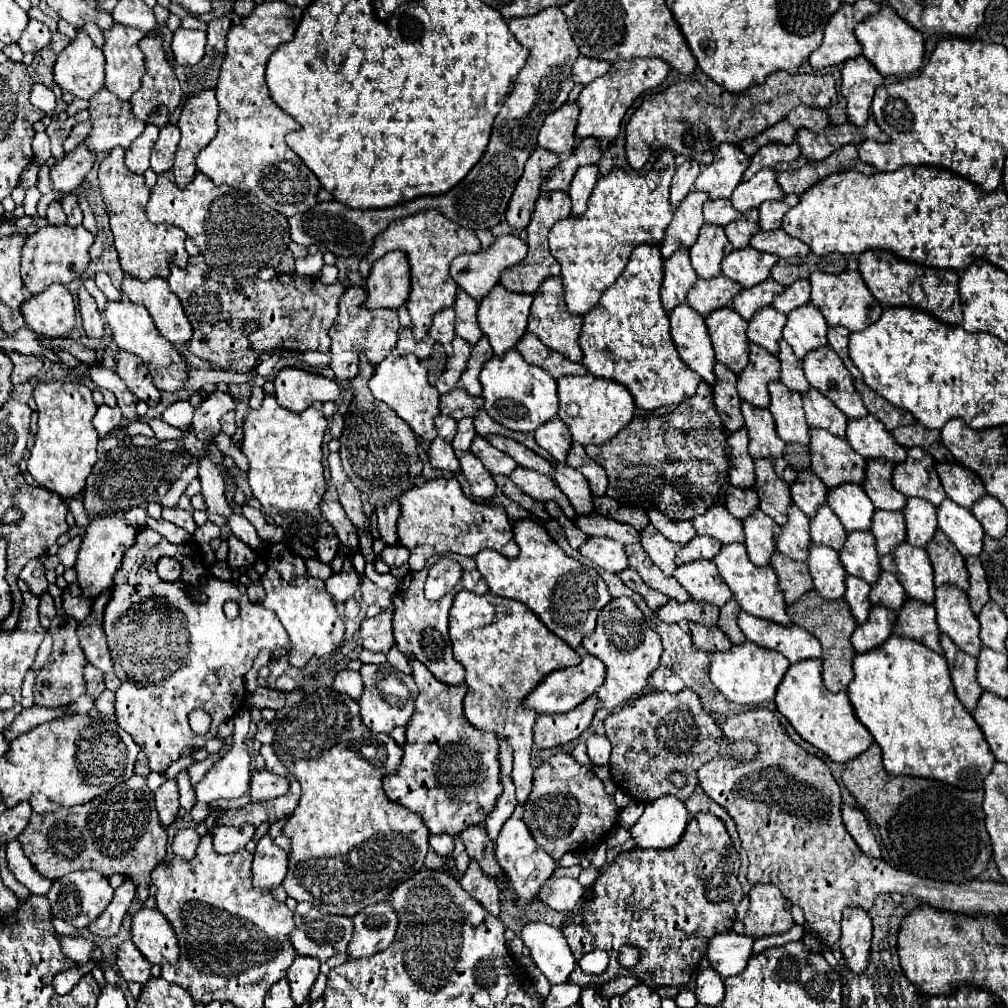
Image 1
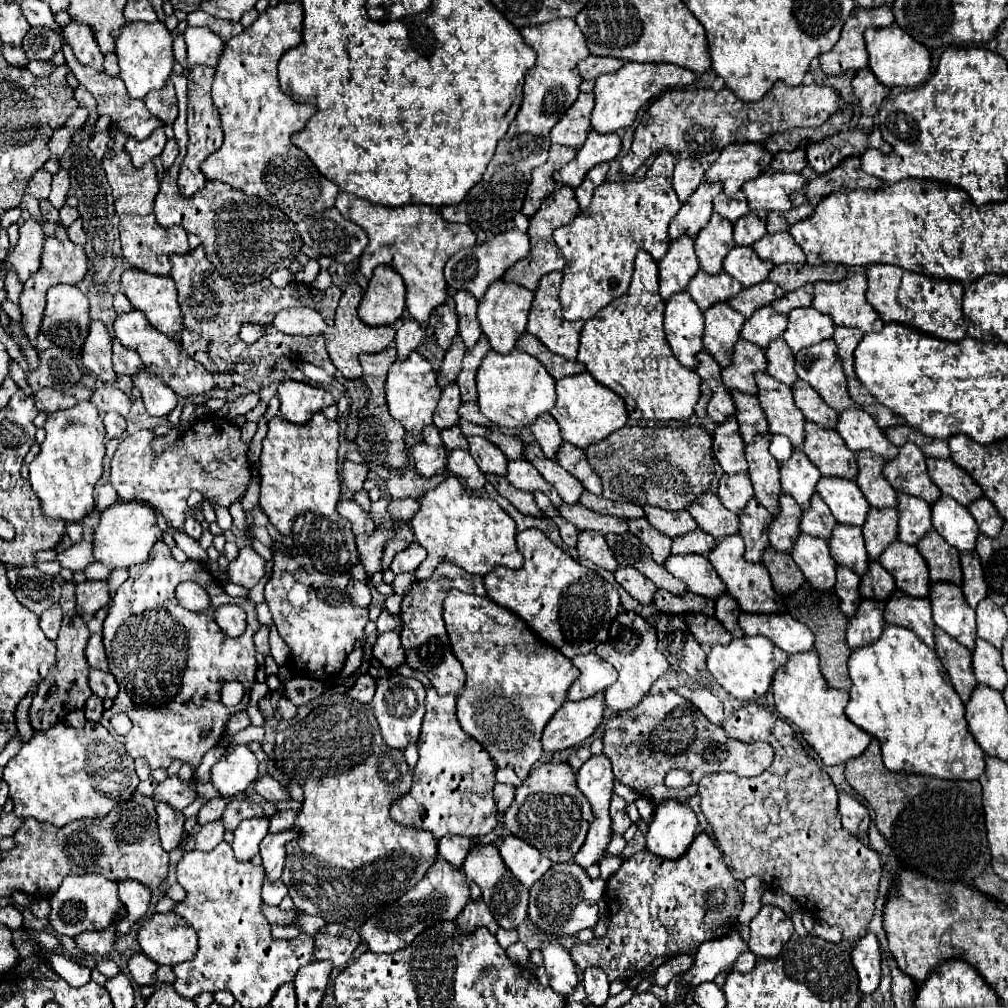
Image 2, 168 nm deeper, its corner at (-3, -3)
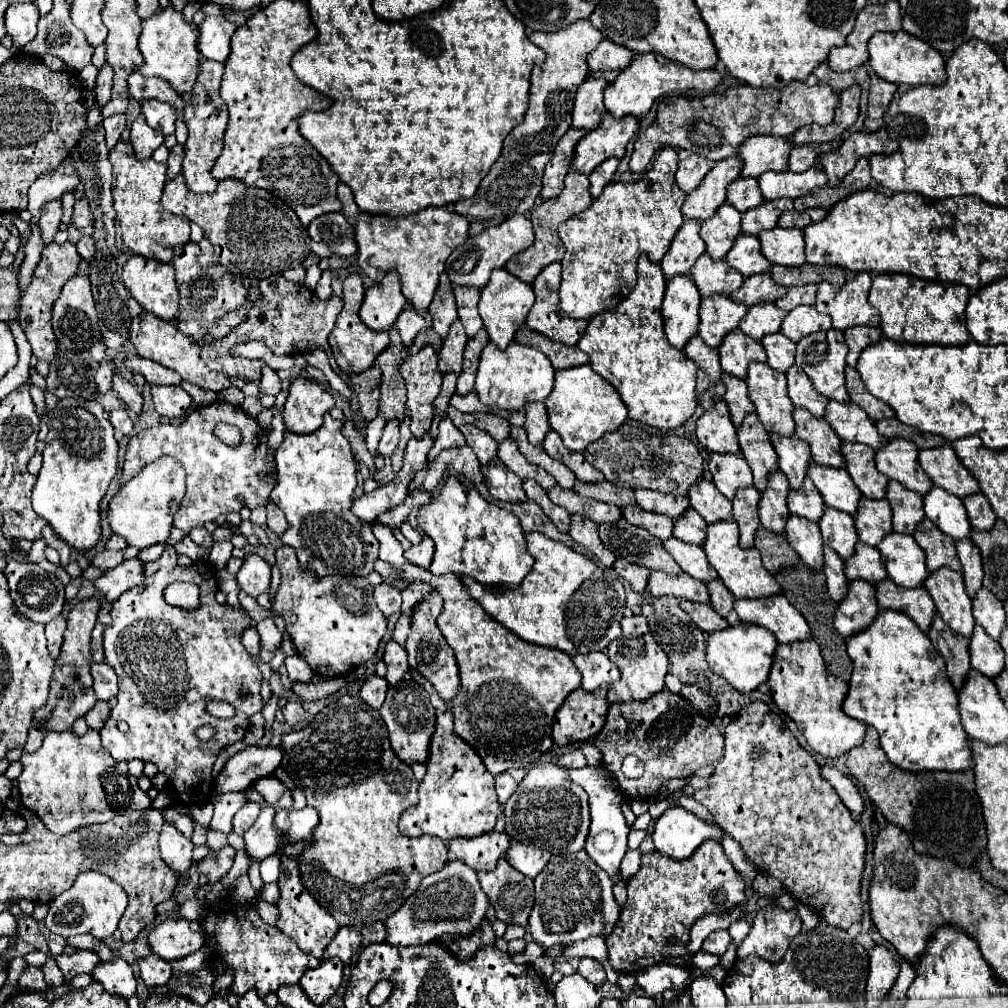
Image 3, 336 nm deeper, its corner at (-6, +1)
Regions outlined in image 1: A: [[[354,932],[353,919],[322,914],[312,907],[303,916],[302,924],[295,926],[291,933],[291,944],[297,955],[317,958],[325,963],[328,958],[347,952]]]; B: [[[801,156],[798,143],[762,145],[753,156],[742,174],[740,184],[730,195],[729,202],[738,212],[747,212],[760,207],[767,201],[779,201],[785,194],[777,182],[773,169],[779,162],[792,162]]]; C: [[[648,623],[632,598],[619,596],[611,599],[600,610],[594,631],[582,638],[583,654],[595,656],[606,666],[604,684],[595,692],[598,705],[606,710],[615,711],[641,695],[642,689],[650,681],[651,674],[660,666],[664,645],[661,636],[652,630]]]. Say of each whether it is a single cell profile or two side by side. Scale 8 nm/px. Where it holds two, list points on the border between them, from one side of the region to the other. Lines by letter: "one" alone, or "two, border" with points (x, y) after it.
A: one
B: two, border (772, 169), (766, 166), (754, 175), (741, 181)
C: one

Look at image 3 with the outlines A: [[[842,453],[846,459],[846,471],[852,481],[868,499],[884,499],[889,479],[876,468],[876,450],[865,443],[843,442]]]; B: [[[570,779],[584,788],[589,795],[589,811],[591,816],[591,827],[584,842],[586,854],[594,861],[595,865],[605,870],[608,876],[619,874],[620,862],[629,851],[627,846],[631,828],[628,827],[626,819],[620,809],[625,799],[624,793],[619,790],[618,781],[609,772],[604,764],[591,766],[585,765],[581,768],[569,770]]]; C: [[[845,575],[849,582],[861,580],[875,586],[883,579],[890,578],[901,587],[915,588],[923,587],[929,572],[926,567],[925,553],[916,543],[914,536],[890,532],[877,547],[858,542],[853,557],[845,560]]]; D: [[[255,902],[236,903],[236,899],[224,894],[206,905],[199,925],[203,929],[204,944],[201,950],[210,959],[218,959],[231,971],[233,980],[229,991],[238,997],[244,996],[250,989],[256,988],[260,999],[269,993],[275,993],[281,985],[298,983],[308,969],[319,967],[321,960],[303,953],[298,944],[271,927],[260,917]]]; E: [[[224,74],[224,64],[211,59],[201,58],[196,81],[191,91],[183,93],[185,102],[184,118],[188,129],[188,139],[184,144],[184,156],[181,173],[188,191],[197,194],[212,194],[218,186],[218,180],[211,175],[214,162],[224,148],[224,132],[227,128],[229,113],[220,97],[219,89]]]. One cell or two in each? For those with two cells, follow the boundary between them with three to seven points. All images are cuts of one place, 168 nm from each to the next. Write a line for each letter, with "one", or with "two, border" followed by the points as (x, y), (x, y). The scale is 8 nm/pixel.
A: one
B: one
C: two, border (877, 547), (882, 562), (888, 577)
D: one
E: one

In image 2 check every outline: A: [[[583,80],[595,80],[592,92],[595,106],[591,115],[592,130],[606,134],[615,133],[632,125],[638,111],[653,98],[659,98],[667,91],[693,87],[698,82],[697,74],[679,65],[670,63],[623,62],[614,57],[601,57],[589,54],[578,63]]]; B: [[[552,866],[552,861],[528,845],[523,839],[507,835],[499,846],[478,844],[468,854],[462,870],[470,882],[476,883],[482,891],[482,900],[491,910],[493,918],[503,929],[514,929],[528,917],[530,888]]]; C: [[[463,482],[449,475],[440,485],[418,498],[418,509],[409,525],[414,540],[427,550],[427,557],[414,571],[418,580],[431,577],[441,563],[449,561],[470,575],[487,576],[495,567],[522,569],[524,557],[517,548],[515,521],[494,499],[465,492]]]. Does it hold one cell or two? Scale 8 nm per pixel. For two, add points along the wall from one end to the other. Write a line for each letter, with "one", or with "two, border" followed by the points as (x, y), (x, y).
A: two, border (624, 62), (617, 70), (601, 74), (596, 80)
B: two, border (498, 846), (498, 853), (506, 867), (529, 888)
C: one

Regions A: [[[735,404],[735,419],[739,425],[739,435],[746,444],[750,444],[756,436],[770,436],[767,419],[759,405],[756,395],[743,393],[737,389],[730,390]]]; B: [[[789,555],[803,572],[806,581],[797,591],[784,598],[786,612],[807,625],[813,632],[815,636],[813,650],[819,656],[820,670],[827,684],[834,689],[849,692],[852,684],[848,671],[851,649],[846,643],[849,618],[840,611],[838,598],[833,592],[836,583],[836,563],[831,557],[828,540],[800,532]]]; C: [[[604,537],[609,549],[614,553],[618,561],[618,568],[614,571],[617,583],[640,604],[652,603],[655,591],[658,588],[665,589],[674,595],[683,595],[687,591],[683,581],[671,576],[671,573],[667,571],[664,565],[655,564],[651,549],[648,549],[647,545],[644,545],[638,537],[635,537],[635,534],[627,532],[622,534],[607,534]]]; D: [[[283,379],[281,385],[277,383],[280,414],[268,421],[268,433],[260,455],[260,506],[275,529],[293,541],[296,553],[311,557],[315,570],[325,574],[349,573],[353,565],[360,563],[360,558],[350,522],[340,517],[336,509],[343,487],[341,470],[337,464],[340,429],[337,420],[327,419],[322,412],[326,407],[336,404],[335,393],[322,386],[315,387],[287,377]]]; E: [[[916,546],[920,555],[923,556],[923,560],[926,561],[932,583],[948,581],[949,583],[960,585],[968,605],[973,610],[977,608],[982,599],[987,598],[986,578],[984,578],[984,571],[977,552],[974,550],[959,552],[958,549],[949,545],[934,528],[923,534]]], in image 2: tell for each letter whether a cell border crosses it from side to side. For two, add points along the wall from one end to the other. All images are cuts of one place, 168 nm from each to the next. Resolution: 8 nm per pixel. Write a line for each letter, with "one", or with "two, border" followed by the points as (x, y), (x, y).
A: one
B: two, border (806, 579), (815, 589), (832, 591)
C: two, border (618, 566), (632, 566), (636, 568), (658, 587)
D: two, border (321, 411), (319, 410), (303, 424), (295, 424), (279, 415)
E: two, border (959, 552), (958, 556), (962, 573), (960, 585)

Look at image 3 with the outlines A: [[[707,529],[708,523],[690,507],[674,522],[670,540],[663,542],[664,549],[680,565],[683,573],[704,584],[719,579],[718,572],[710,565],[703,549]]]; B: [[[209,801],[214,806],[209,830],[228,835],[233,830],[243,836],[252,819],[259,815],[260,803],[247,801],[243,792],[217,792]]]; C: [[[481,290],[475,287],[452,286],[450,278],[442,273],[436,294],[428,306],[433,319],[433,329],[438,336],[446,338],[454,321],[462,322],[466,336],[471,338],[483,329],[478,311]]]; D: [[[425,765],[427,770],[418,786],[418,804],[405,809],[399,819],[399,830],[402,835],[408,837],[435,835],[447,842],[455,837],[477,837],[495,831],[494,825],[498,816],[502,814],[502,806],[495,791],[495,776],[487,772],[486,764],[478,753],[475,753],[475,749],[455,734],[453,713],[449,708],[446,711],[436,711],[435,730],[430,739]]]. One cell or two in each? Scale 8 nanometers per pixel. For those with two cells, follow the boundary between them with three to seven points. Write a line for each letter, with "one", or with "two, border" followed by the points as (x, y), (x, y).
A: two, border (673, 536), (685, 542), (702, 546)
B: two, border (246, 799), (244, 804), (233, 815), (233, 829)
C: two, border (453, 286), (452, 291), (459, 319)
D: one

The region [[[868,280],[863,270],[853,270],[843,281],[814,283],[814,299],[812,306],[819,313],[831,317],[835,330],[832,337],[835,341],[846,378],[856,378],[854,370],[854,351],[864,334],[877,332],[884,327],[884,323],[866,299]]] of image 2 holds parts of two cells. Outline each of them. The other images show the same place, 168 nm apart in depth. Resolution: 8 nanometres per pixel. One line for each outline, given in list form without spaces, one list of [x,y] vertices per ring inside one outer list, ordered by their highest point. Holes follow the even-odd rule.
[[[853,270],[843,281],[827,283],[824,281],[814,283],[814,299],[812,306],[819,313],[831,317],[832,323],[837,327],[852,327],[861,329],[863,334],[877,332],[884,327],[884,323],[866,299],[868,280],[863,270]]]
[[[835,326],[832,339],[837,345],[839,356],[841,356],[846,378],[856,378],[854,370],[854,351],[863,337],[864,334],[861,332],[861,329]]]

